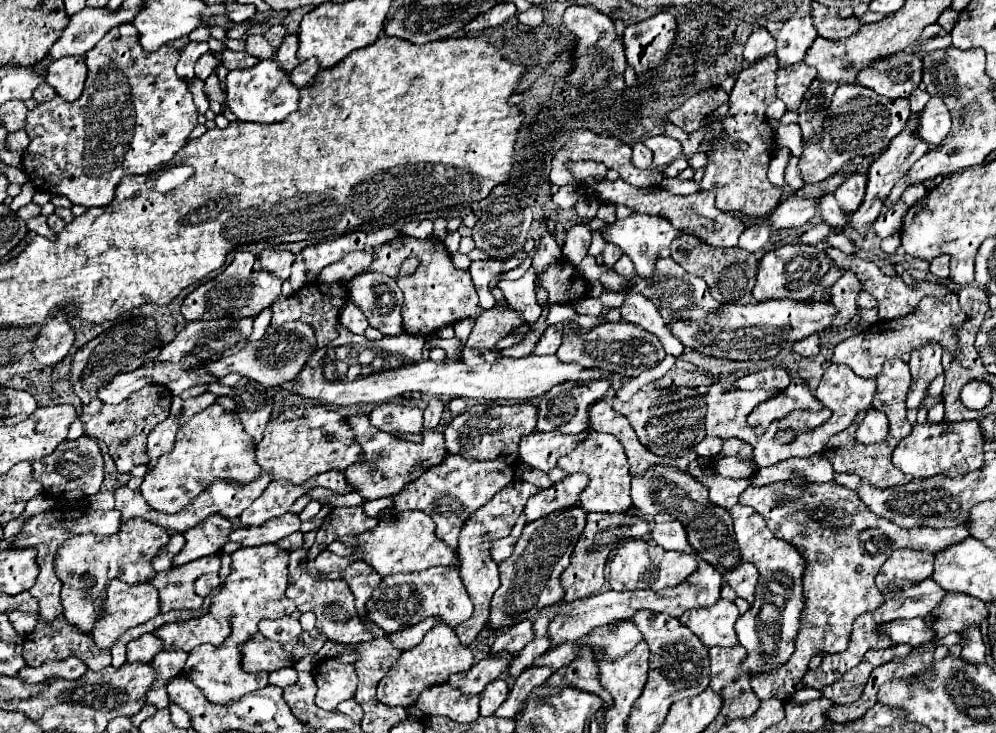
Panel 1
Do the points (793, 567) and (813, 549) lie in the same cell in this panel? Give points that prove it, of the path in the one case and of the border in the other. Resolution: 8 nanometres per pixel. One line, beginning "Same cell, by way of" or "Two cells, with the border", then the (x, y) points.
Two cells, with the border (772, 534), (799, 548), (800, 552), (804, 553), (805, 559), (808, 560), (808, 567), (805, 569), (804, 574), (805, 605)

